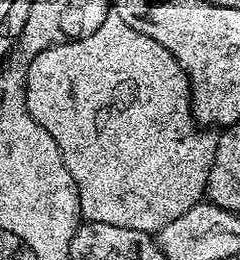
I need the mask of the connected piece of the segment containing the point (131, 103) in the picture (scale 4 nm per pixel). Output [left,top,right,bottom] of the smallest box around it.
[26,16,219,235]

